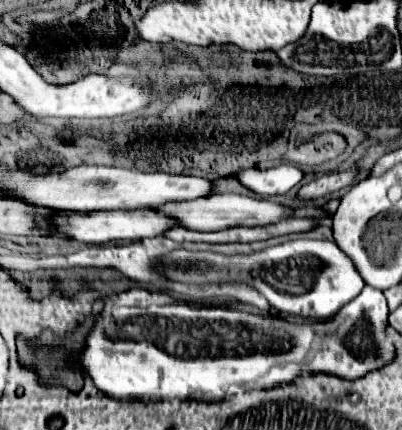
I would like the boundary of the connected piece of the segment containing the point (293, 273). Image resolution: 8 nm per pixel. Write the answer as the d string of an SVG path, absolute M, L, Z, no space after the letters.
M289 240L261 252L233 256L217 252L191 252L179 248L155 260L153 272L173 282L197 286L247 282L279 312L311 320L331 318L335 312L339 312L339 308L359 296L365 286L353 260L345 252L341 252L335 242L327 240Z

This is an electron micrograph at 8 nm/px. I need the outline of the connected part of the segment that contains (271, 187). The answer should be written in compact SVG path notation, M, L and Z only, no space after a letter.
M289 164L269 168L269 170L251 168L251 170L241 170L237 174L237 180L243 186L247 186L249 190L259 192L259 194L285 194L295 184L299 184L301 178L303 178L303 172Z

